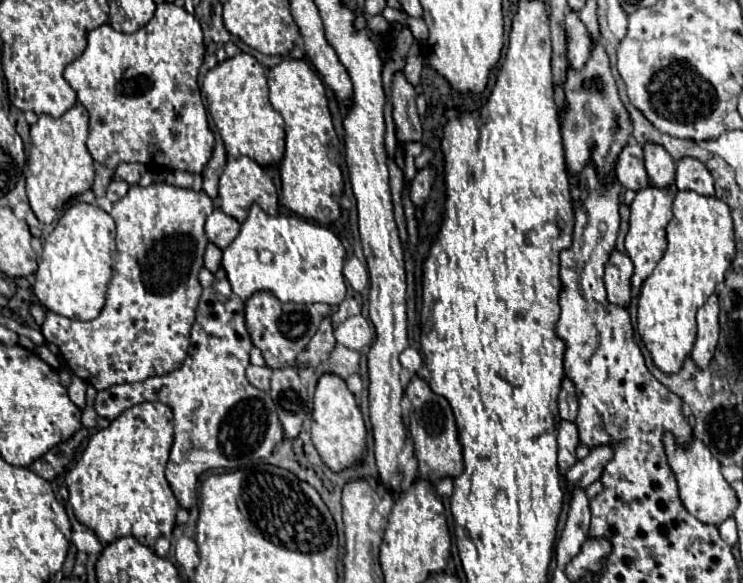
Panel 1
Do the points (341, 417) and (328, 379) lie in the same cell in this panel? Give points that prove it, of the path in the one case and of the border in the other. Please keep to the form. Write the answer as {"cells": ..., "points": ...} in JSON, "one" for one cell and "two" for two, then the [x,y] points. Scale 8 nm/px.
{"cells":"one","points":[[338,414]]}

